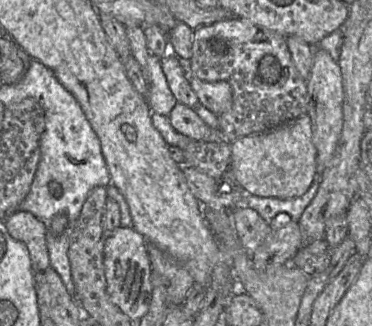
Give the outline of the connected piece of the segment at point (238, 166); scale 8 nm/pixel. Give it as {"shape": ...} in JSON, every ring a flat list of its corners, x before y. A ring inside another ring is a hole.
{"shape":[[303,114,232,142,229,168,236,182,250,194,280,199,302,196,310,188,316,174,316,148,312,140,310,116]]}

